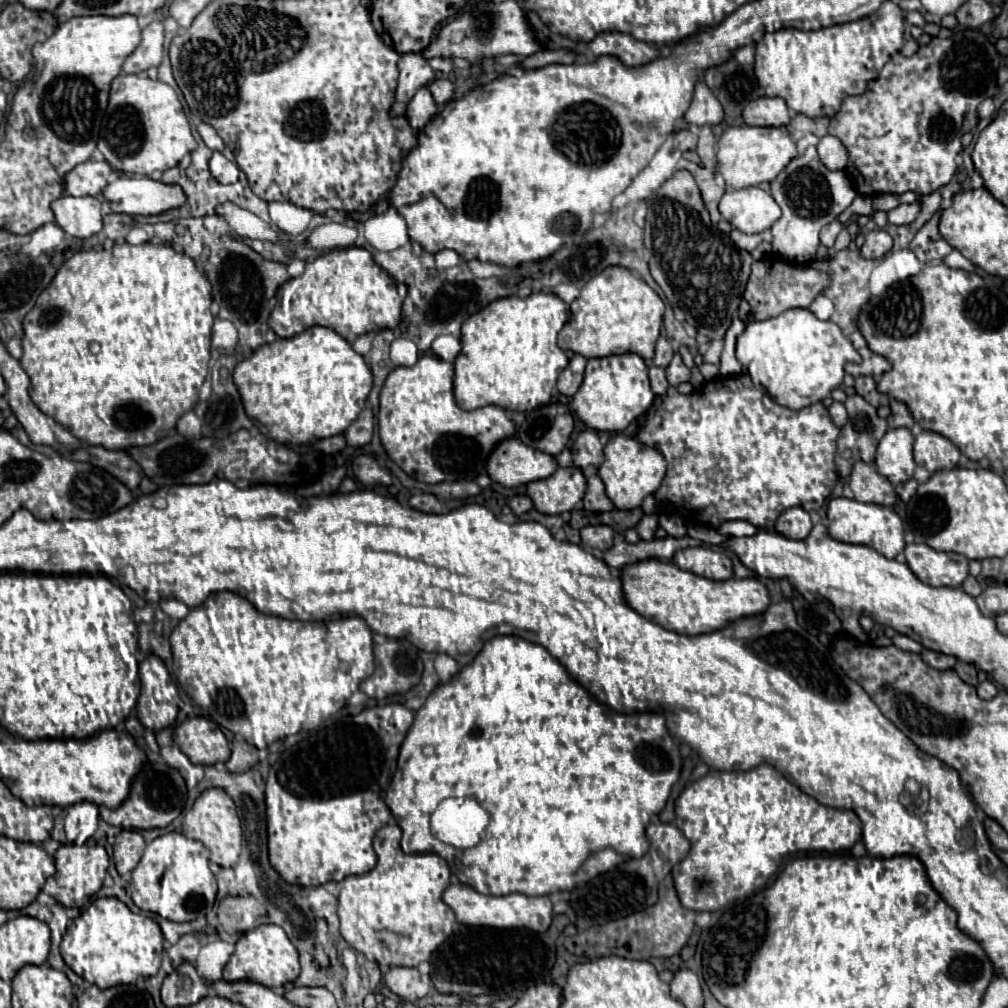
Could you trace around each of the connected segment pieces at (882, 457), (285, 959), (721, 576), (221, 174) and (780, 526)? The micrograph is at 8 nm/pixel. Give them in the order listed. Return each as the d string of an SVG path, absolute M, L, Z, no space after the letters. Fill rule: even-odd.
M908 428L886 430L878 444L876 468L892 484L900 484L912 478L916 462L912 458L914 436Z
M264 924L250 932L244 932L236 942L236 952L224 968L224 980L254 980L266 988L278 988L288 982L294 982L300 974L298 950L288 940L286 932L280 926Z
M704 546L678 550L674 554L674 564L682 570L688 570L712 580L728 580L734 574L732 562L728 556Z
M214 152L212 158L208 160L208 168L210 168L210 174L220 182L220 184L234 184L238 182L238 166L236 162L232 162L226 154L222 152Z
M800 506L788 508L788 510L784 510L784 512L778 516L774 530L778 530L780 534L784 534L784 536L788 536L788 538L802 540L802 538L806 538L808 532L812 530L810 514L808 514L804 508L800 508Z

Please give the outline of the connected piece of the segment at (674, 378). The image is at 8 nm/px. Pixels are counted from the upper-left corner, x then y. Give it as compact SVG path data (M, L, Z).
M674 354L670 366L666 368L666 378L668 378L668 382L670 382L672 386L678 386L678 384L690 380L690 368L684 366L680 354Z

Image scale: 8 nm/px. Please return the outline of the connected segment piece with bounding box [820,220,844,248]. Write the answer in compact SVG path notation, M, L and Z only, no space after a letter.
M840 220L830 222L828 226L822 228L822 232L820 232L820 242L822 242L826 248L832 248L832 246L834 246L834 240L836 240L836 236L838 236L838 232L840 232L842 228L844 228L844 226L842 226Z

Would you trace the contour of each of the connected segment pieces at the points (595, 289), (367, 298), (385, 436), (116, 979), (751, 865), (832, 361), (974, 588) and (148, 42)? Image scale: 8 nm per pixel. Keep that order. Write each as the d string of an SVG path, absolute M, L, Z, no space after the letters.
M608 266L594 276L580 296L570 304L570 320L558 334L558 346L584 358L634 352L644 360L654 358L654 344L660 338L664 302L660 296L628 268Z
M340 248L306 262L306 270L298 278L290 278L278 294L278 302L270 314L268 326L280 336L290 338L310 326L326 326L346 338L350 344L368 332L396 328L402 320L402 302L406 292L398 291L398 282L384 274L364 248Z
M422 354L412 368L408 366L394 368L388 374L380 392L380 412L378 412L380 430L378 432L380 432L382 446L386 448L388 458L394 464L398 464L408 476L426 484L474 480L478 474L484 472L484 466L492 448L504 438L510 438L514 434L512 420L498 406L484 406L476 410L458 408L452 394L452 378L454 378L454 366L450 362L444 362L430 354Z
M110 896L110 898L96 898L92 900L92 904L82 910L82 914L72 920L72 924L68 926L62 944L60 944L60 952L64 962L84 980L88 980L90 984L98 984L98 988L112 988L114 984L134 984L140 976L148 978L154 976L160 968L160 960L162 960L162 950L164 950L164 936L160 926L142 914L134 914L124 902L120 902L118 898Z
M760 764L748 772L708 772L704 778L690 784L676 800L676 826L690 840L692 848L688 856L672 868L672 876L682 906L694 912L722 910L728 902L764 888L786 854L800 850L842 852L850 850L862 836L862 824L852 810L830 808L816 802L770 764Z
M806 308L786 310L764 322L750 320L738 336L736 356L748 370L752 382L790 410L806 408L830 396L830 392L842 384L846 362L860 360L860 354L838 324L830 320L822 322Z
M968 576L964 582L962 582L962 586L960 586L966 594L970 594L970 596L980 596L980 592L982 592L982 584L974 578L974 576Z
M152 22L142 30L142 42L126 58L122 70L126 74L140 74L150 66L160 66L164 56L164 26L162 22Z

